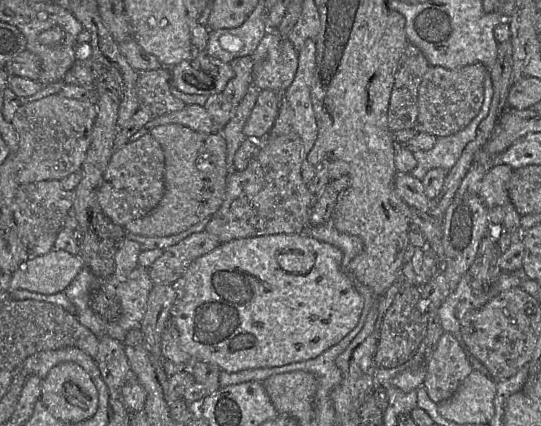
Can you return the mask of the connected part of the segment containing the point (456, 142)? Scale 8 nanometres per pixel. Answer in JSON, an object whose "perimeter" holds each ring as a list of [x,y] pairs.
{"perimeter":[[[489,69],[484,81],[484,100],[479,113],[460,131],[437,137],[435,145],[430,150],[414,151],[417,165],[410,173],[422,180],[432,168],[440,167],[449,171],[459,160],[467,143],[475,138],[479,123],[488,115],[492,96],[493,85]]]}

